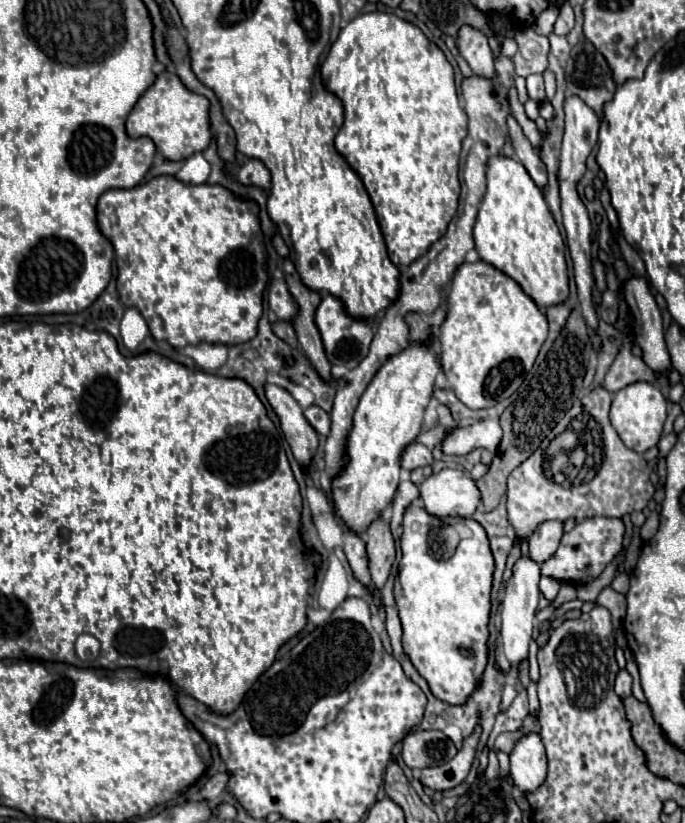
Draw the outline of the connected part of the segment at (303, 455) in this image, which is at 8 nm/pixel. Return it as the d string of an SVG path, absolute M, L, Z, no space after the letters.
M265 383L265 395L267 395L267 401L273 407L275 415L279 417L281 431L283 431L295 459L305 467L317 449L319 435L307 423L307 419L303 417L303 409L297 405L297 401L291 397L289 391L285 391L283 387Z

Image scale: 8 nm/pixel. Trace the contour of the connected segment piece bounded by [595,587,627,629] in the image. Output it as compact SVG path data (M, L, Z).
M605 587L599 597L595 599L595 605L601 605L605 609L611 611L611 619L613 619L613 627L615 629L621 629L621 623L623 623L623 617L625 617L625 595L613 591L611 587Z

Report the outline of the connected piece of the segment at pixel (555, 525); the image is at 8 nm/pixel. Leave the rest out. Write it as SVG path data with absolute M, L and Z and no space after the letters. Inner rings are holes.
M559 521L541 523L535 529L533 537L529 539L529 557L539 565L543 565L543 561L549 561L559 547L561 535L563 535L563 523Z

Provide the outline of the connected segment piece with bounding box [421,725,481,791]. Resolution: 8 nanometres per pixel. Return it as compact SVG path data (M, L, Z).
M477 725L475 731L463 739L463 747L457 751L457 755L451 761L437 765L437 767L423 769L421 783L431 787L433 791L447 791L447 789L461 785L467 779L469 769L473 765L473 759L477 755L479 733L481 733L481 725Z

